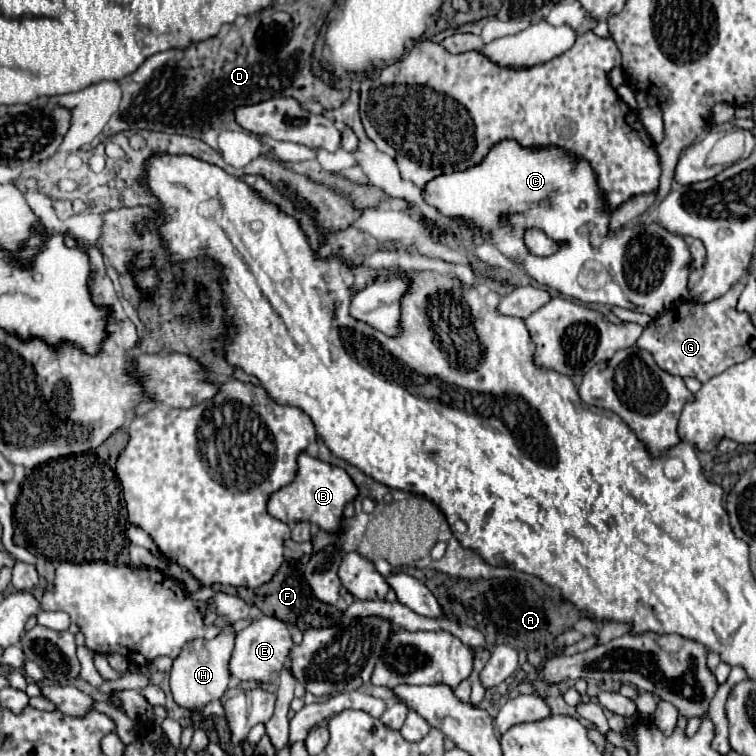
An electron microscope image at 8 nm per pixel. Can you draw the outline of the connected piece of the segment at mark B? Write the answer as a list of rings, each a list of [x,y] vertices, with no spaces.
[[[306,452],[300,454],[298,464],[300,464],[300,472],[298,472],[296,480],[292,484],[288,484],[288,488],[280,488],[280,492],[274,492],[270,496],[268,512],[276,520],[290,524],[290,526],[296,522],[308,522],[328,534],[342,534],[344,510],[350,502],[354,502],[358,498],[358,486],[354,484],[354,480],[350,478],[350,474],[344,468],[326,464],[318,458],[308,456]]]

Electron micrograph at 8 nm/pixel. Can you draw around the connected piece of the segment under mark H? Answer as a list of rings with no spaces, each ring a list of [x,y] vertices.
[[[232,626],[224,628],[214,640],[194,640],[184,648],[184,652],[174,660],[170,670],[170,688],[178,706],[188,710],[202,710],[212,700],[220,700],[228,690],[228,660],[234,648]]]

